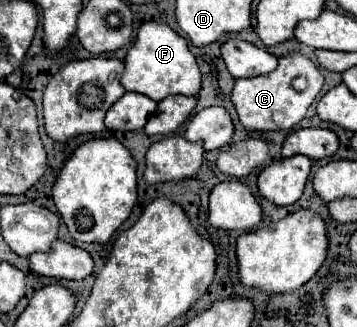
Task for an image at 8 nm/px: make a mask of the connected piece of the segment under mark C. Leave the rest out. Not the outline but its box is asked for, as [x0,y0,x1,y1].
[232,52,324,130]

